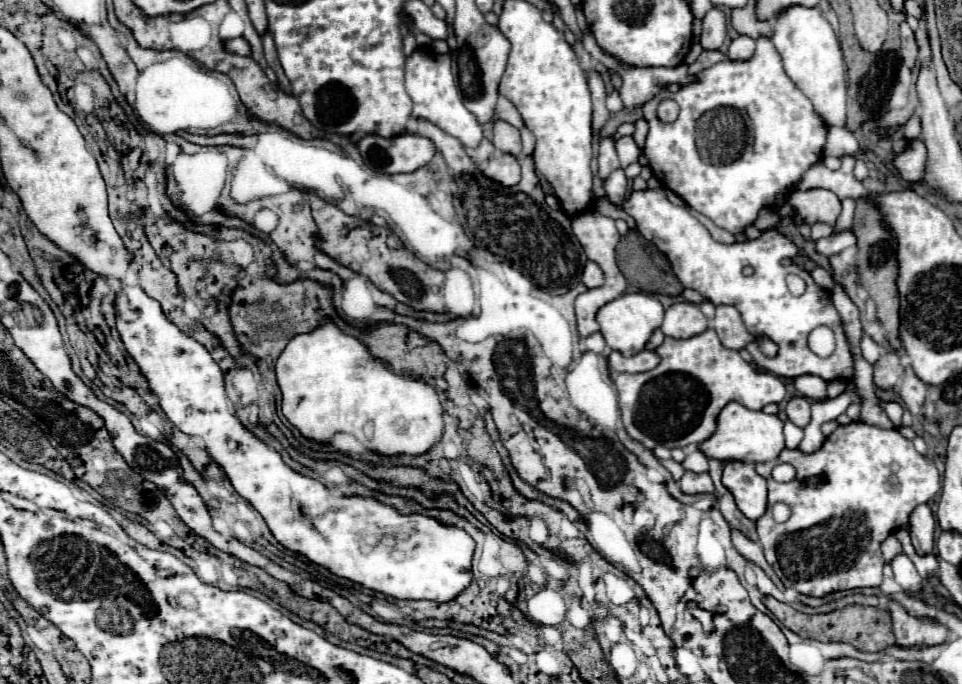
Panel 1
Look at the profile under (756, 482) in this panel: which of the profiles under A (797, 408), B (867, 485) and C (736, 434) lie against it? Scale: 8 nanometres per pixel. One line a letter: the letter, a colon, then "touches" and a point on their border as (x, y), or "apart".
A: apart
B: touches (766, 491)
C: touches (741, 462)

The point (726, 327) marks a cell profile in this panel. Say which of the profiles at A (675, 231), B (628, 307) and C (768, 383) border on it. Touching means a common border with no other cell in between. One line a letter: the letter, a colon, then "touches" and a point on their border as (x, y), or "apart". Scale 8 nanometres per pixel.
A: touches (739, 314)
B: apart
C: touches (720, 340)

